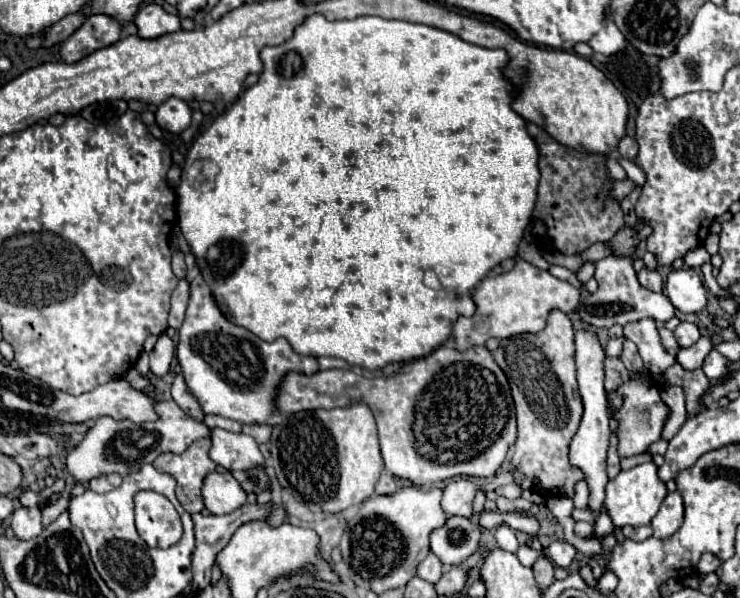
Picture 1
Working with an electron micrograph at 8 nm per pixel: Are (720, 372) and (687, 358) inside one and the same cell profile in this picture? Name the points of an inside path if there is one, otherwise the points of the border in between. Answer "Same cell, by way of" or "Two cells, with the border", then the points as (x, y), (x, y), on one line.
Two cells, with the border (703, 368), (705, 358), (709, 355), (709, 352), (713, 348)

